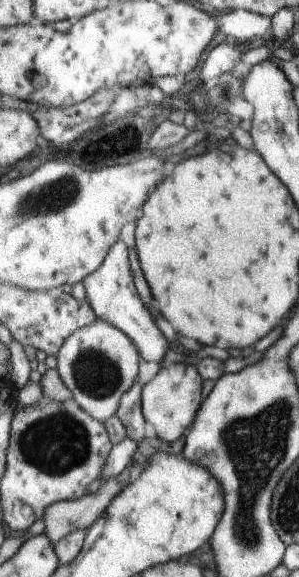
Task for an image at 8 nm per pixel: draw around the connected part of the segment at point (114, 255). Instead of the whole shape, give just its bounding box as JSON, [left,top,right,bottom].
[83,241,169,363]

